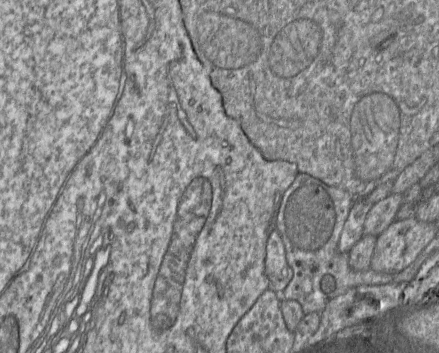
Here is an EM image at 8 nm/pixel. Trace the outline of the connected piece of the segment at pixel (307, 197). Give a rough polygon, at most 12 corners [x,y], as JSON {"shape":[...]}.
{"shape":[[298,172],[275,229],[293,273],[281,301],[321,313],[393,282],[337,250],[355,199]]}

